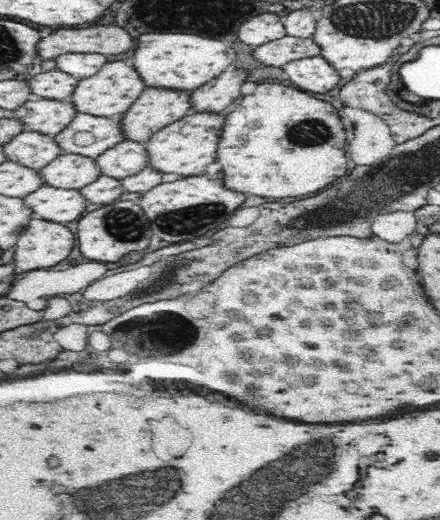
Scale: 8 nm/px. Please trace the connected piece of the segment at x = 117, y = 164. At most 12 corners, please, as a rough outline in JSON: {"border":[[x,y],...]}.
{"border":[[127,140],[96,159],[101,175],[122,180],[149,165],[146,143]]}

